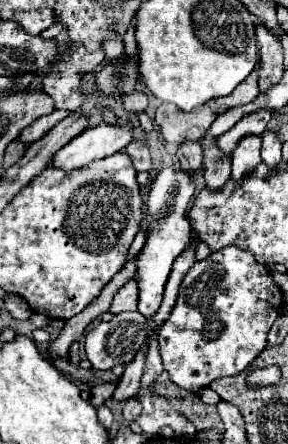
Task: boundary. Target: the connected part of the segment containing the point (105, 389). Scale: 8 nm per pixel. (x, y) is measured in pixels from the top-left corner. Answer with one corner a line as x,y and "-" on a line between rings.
119,379
113,381
113,383
101,383
101,385
93,387
93,391
91,391
91,405
93,405
93,407
103,405
103,403
113,395
113,391
115,391
117,385
119,385

